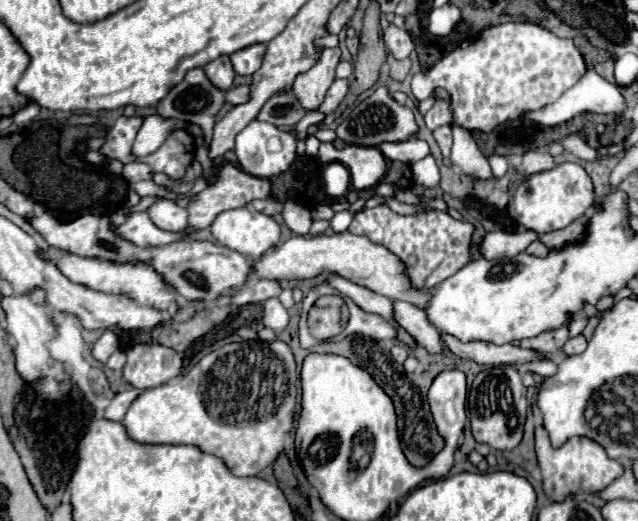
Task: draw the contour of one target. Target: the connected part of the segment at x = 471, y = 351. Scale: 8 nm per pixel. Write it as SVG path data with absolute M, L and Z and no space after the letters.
M440 333L444 347L448 347L454 355L458 355L460 359L474 359L476 363L484 363L484 365L508 365L508 363L528 363L536 357L544 357L536 351L530 349L522 349L518 345L494 345L488 341L470 341L464 343L460 339L456 339L454 335L448 333Z

